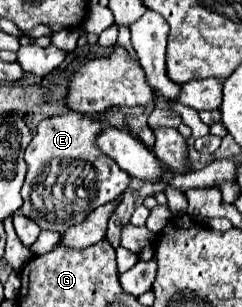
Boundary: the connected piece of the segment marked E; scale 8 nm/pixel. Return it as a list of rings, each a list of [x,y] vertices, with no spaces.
[[[109,108],[101,114],[67,112],[39,122],[33,140],[25,150],[29,168],[21,188],[21,196],[25,200],[21,214],[35,220],[43,230],[63,234],[71,226],[81,224],[95,208],[121,196],[129,188],[131,176],[117,168],[117,162],[107,158],[95,146],[95,138],[105,126],[129,130],[125,112],[121,112],[121,108]]]

